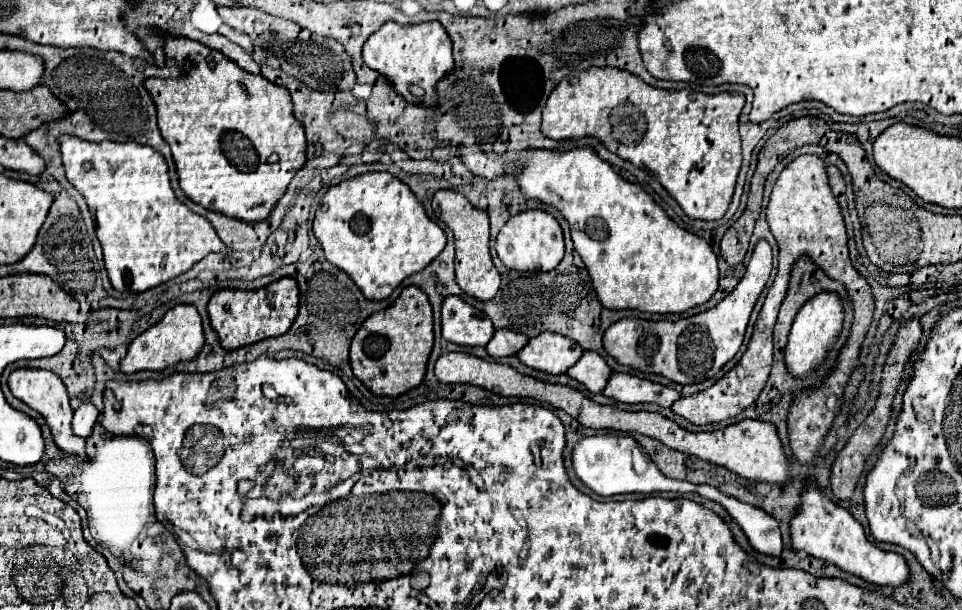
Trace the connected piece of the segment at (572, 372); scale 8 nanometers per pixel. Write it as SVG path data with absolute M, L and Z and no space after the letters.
M584 352L582 358L568 370L568 376L584 384L588 392L600 394L612 376L612 368L596 352Z

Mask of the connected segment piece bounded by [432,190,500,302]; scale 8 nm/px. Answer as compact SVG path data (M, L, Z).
M438 190L432 200L440 220L446 222L446 226L454 232L454 242L456 242L456 284L472 298L478 300L492 300L494 294L500 288L500 272L492 264L490 258L490 224L488 224L488 214L476 206L472 206L462 194L456 190Z

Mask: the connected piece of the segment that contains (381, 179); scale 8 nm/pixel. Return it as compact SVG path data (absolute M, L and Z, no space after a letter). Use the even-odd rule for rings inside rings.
M368 172L332 186L314 218L314 236L320 240L326 260L346 272L368 300L384 300L408 276L424 270L446 246L444 230L434 224L412 190L388 172Z

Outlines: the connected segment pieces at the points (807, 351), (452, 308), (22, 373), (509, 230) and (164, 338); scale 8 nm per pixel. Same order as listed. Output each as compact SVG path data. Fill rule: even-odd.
M822 292L820 296L814 296L812 300L808 300L808 304L804 304L804 308L800 308L800 312L796 314L796 320L792 324L792 330L788 336L788 346L786 346L786 366L792 376L804 378L808 372L812 372L816 366L820 366L820 362L828 354L832 342L836 340L836 336L842 328L842 318L844 318L842 300L832 292Z
M448 296L442 304L442 336L460 346L486 346L496 328L492 320L474 306L456 296Z
M18 368L10 374L8 378L8 386L12 390L12 394L22 400L24 404L28 404L30 408L34 408L36 412L40 412L52 432L52 440L54 444L66 454L66 456L78 456L82 460L86 460L86 452L84 452L84 446L86 446L86 440L76 436L70 428L70 422L72 422L72 408L70 408L70 402L68 402L68 392L66 392L66 386L62 384L62 380L50 372L50 370L34 370L34 368Z
M526 210L512 216L496 236L496 252L506 268L552 270L564 256L564 234L558 220L544 210Z
M180 304L172 310L166 312L166 316L152 326L150 330L146 330L144 334L140 334L128 348L126 358L120 362L120 370L126 374L138 372L138 370L150 370L150 372L162 372L178 362L188 362L194 360L204 348L204 332L202 332L202 320L200 314L194 306L188 304Z

